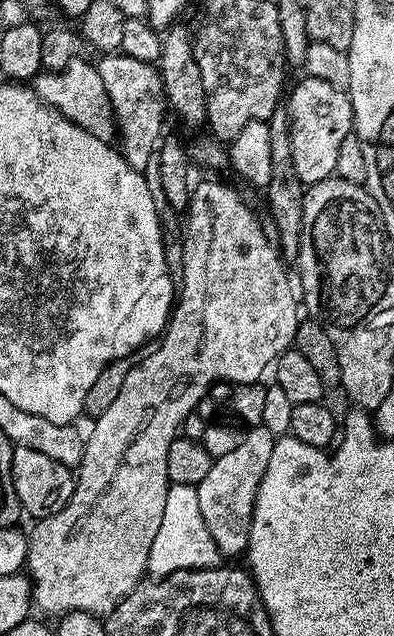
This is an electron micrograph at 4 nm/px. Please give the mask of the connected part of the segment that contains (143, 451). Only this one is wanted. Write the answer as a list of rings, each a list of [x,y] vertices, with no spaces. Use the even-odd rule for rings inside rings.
[[[203,180],[191,189],[191,201],[187,203],[185,213],[185,231],[183,234],[183,274],[177,288],[177,299],[174,301],[171,318],[167,327],[161,333],[161,339],[154,345],[155,349],[144,358],[140,364],[131,364],[127,370],[125,382],[121,382],[121,390],[117,398],[99,416],[94,417],[91,436],[86,437],[83,446],[83,460],[79,463],[75,478],[75,492],[69,502],[59,512],[52,516],[44,516],[38,521],[35,529],[30,529],[27,537],[26,575],[31,577],[31,598],[36,609],[48,612],[52,618],[58,618],[65,612],[91,612],[100,618],[106,617],[119,603],[140,584],[147,572],[149,546],[153,546],[153,538],[157,538],[157,529],[161,526],[161,514],[165,514],[165,494],[169,487],[167,471],[165,470],[165,454],[168,444],[180,435],[183,419],[200,407],[199,399],[207,392],[210,384],[218,380],[231,380],[232,385],[253,384],[260,379],[263,371],[270,369],[286,348],[295,343],[295,331],[301,319],[301,308],[297,303],[297,296],[291,293],[293,280],[287,277],[284,261],[277,251],[276,245],[259,229],[257,221],[251,217],[249,209],[243,205],[243,200],[227,184],[218,184],[215,180]]]

